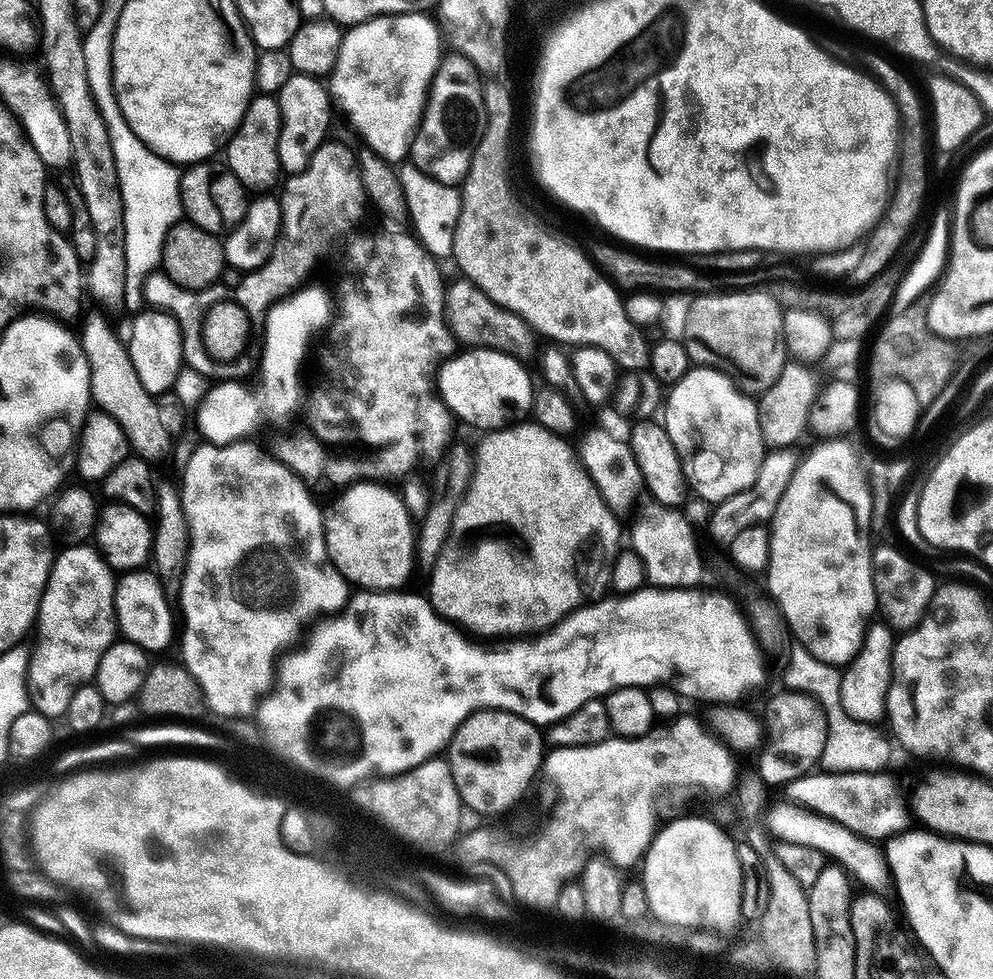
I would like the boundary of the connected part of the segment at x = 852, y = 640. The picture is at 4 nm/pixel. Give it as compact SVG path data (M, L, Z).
M828 438L796 465L794 474L778 502L770 521L770 558L766 569L766 592L784 615L788 631L799 647L810 650L814 658L837 666L846 666L858 654L864 634L877 611L872 581L872 548L856 525L852 508L871 509L874 492L870 480L860 469L860 460L844 438Z

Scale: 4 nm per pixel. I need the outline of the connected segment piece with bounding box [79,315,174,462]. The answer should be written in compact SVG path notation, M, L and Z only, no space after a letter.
M100 316L83 317L84 336L79 337L82 350L86 354L86 362L90 366L90 390L92 404L99 411L110 414L128 439L128 447L137 456L149 462L169 459L174 448L174 439L164 425L164 416L160 413L157 397L150 395L146 386L138 379L134 370L134 362L130 362L128 345L112 333L112 328Z

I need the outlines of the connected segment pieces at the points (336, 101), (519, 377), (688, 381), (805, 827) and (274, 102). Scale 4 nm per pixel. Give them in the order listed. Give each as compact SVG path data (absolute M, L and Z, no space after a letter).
M403 12L351 25L344 32L338 58L326 80L335 111L348 119L369 149L393 166L409 159L428 88L442 59L440 32L430 17L422 12Z
M468 348L457 351L440 365L438 373L440 398L457 421L465 420L472 428L484 428L480 430L506 428L509 424L523 421L532 410L534 387L532 388L532 380L524 368L527 367L515 356L495 352L493 348Z
M693 366L689 368L688 373L686 373L679 382L671 385L671 387L667 389L667 392L668 401L665 399L662 404L662 423L664 429L670 434L670 442L674 442L674 450L678 450L678 458L682 462L684 479L688 481L689 489L691 489L693 493L697 492L702 499L709 500L709 505L715 506L722 503L726 498L730 498L742 490L751 488L752 483L758 478L758 470L762 466L766 451L766 445L762 438L762 430L760 429L760 409L757 401L753 399L749 393L740 391L731 376L718 371L716 368L705 368L703 366Z
M773 803L766 812L767 830L777 841L818 850L829 861L843 868L857 885L865 884L863 887L869 892L888 894L893 891L892 871L888 868L888 859L885 858L883 847L879 843L854 834L846 830L846 826L820 816L817 812L811 812L799 804L785 803Z
M253 95L252 101L246 106L246 114L242 122L236 127L236 131L226 141L228 157L226 163L228 169L242 182L242 186L252 194L268 194L281 183L282 169L278 158L278 134L280 133L280 101L275 95Z

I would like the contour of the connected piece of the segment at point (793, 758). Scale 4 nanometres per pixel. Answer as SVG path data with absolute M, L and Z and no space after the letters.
M780 690L762 711L766 741L763 743L756 762L756 769L769 786L789 782L809 773L822 758L822 746L826 746L826 714L822 706L804 692Z

